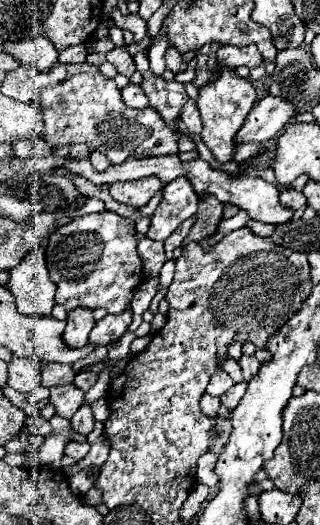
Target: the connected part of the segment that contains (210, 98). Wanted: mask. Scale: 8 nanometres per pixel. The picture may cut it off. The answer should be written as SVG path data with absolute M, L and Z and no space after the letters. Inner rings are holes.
M220 67L218 75L214 79L210 79L210 83L200 87L196 105L202 115L202 123L204 123L202 141L208 145L208 149L214 153L214 157L218 161L222 161L222 163L232 161L232 155L236 149L236 141L234 141L236 131L244 125L244 119L250 113L250 109L254 107L254 103L256 103L256 91L254 91L252 83L244 77L234 75L232 67Z

